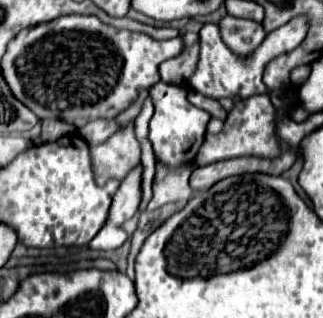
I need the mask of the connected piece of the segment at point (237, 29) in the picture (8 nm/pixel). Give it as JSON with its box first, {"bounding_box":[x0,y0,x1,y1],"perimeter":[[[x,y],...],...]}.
{"bounding_box":[218,16,266,54],"perimeter":[[[226,16],[218,26],[222,32],[222,40],[236,54],[250,54],[266,38],[264,26],[254,20]]]}

